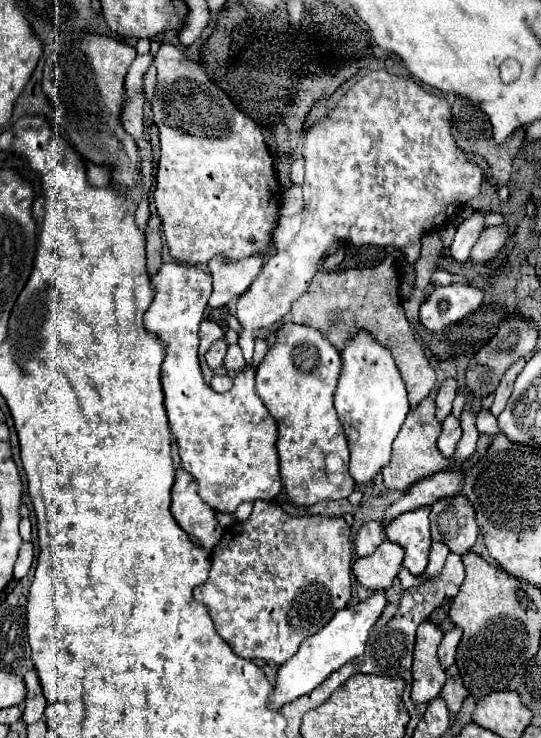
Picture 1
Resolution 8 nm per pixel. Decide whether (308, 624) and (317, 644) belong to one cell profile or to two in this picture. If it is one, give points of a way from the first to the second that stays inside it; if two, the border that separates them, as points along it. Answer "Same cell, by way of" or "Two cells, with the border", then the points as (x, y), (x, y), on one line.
Two cells, with the border (277, 667), (285, 663), (298, 651), (298, 647), (304, 639), (315, 635), (332, 620), (332, 617), (338, 611), (344, 610), (349, 606)

